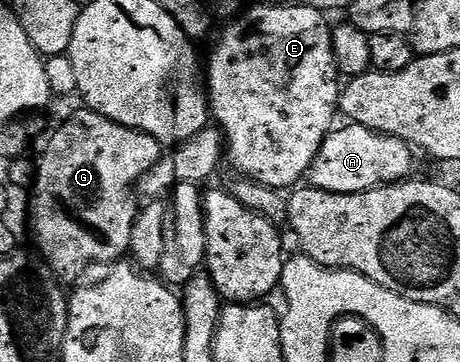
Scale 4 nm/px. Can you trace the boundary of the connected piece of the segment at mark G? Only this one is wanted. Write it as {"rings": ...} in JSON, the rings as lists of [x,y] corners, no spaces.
{"rings":[[[79,108],[79,111],[72,116],[71,122],[65,123],[64,126],[48,140],[47,151],[44,152],[43,159],[39,162],[39,179],[35,182],[35,190],[33,188],[33,234],[35,230],[35,238],[39,241],[40,251],[38,250],[38,253],[42,255],[60,282],[64,284],[77,282],[75,284],[79,284],[84,280],[107,278],[112,272],[112,267],[122,263],[124,259],[128,257],[131,248],[133,228],[135,227],[135,219],[139,217],[141,211],[140,204],[135,203],[135,198],[137,199],[137,187],[140,180],[154,169],[164,153],[164,147],[153,136],[140,134],[138,130],[125,128],[121,124],[117,124],[113,120],[109,120],[105,116],[101,116],[97,112],[86,108]]]}

